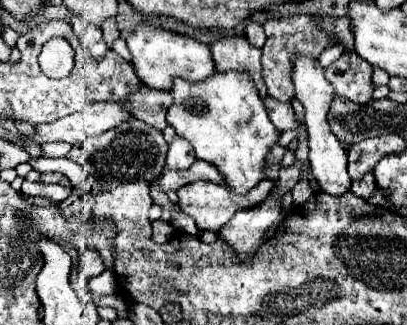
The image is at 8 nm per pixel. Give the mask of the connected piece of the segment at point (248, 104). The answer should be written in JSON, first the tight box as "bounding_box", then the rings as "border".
{"bounding_box":[167,72,279,194],"border":[[[215,72],[203,82],[175,78],[171,94],[173,104],[167,110],[167,122],[179,136],[191,142],[199,160],[205,160],[223,172],[233,192],[247,194],[265,178],[265,154],[269,146],[277,142],[279,132],[271,124],[257,88],[247,72]]]}

